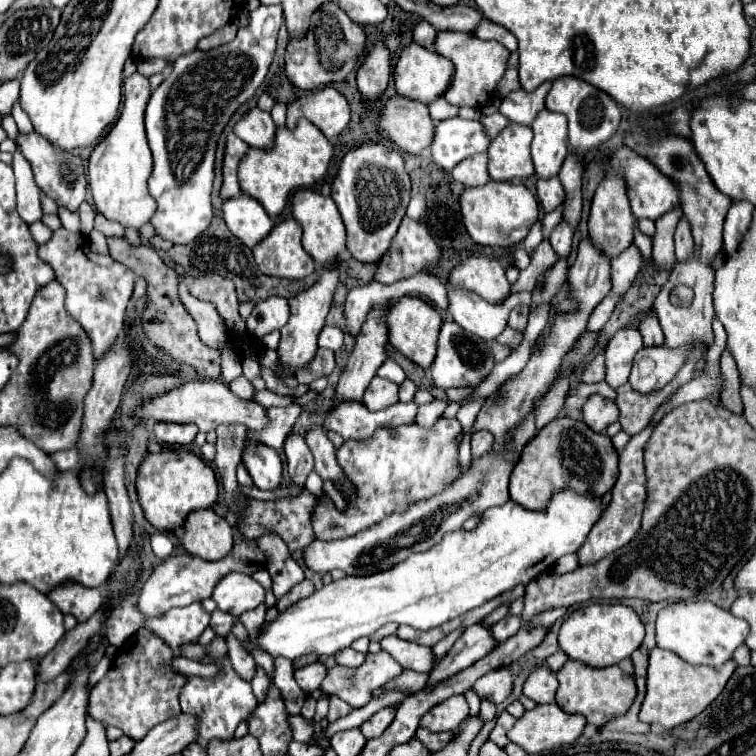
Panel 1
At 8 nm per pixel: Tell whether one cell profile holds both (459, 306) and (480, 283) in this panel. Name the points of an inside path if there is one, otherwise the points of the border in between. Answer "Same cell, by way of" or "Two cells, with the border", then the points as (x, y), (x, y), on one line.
Two cells, with the border (448, 285), (451, 288), (462, 288), (463, 290), (476, 293), (477, 296), (494, 305), (503, 303), (511, 293)

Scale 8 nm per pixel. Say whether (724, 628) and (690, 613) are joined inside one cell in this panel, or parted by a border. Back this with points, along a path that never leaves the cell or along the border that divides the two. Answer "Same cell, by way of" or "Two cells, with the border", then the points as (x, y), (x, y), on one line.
Same cell, by way of (708, 625)

